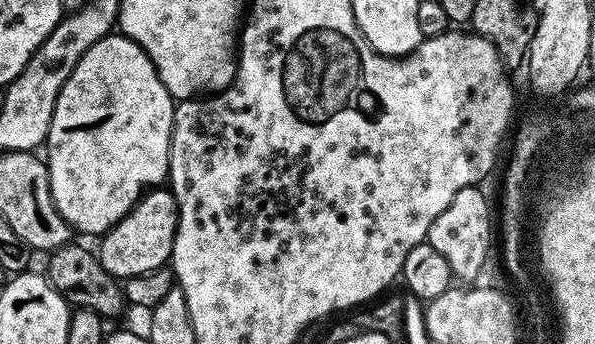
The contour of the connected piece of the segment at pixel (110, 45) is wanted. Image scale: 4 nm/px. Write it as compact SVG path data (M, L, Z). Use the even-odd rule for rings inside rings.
M115 31L102 37L81 55L81 63L73 67L73 75L65 79L65 87L61 87L61 95L57 95L53 123L45 142L52 201L76 234L106 233L144 193L168 180L175 106L176 102L169 91L165 91L147 52L122 32Z

